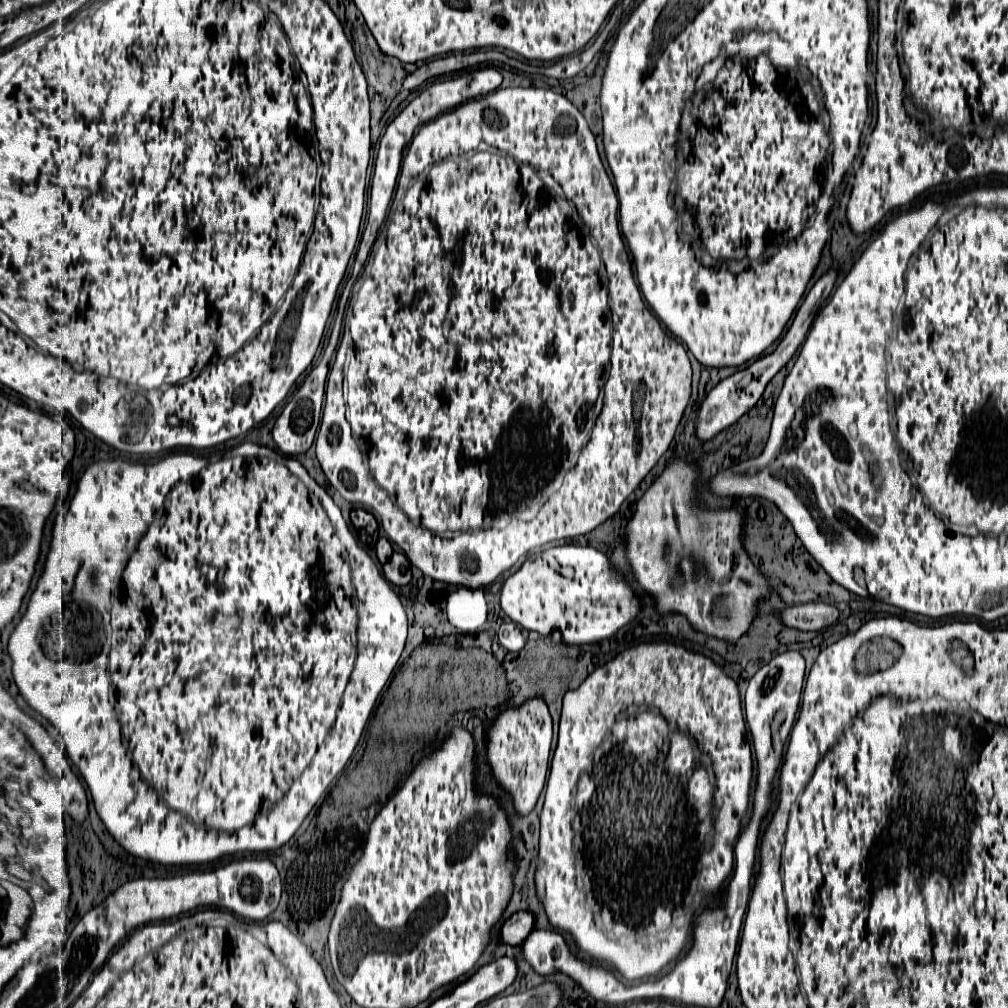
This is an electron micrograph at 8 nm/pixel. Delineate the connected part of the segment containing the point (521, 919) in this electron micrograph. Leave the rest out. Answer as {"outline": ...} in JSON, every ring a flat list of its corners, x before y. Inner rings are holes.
{"outline":[[519,911,511,915,501,929,503,943,521,945,521,941,525,941,527,935,533,931,533,925,535,925,535,915,531,911]]}

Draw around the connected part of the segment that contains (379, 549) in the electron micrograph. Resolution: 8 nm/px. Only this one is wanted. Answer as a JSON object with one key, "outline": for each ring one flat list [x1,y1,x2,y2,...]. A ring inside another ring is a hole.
{"outline":[[380,537,375,545,376,556,381,564,386,563,393,553,390,541,384,537]]}

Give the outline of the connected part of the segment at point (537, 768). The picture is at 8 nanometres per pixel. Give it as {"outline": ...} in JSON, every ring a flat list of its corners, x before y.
{"outline":[[529,699,519,709,507,709,493,723,489,733,489,763,497,783,511,793,519,815,527,815,545,787,551,751,551,715,543,699]]}

